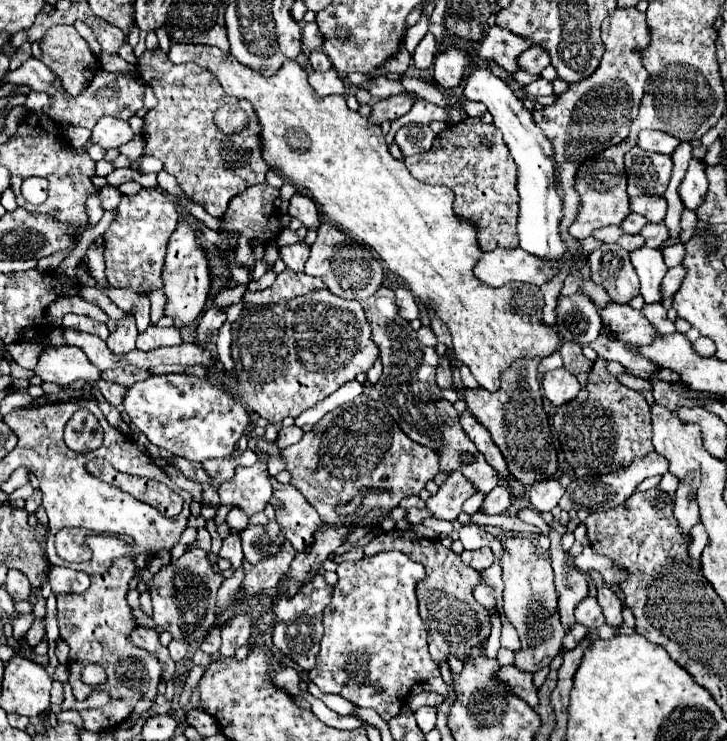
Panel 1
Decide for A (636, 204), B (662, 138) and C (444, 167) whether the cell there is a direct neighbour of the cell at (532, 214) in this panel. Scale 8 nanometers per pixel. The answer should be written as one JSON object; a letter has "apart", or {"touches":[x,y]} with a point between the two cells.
{"A":"apart","B":"apart","C":{"touches":[516,191]}}

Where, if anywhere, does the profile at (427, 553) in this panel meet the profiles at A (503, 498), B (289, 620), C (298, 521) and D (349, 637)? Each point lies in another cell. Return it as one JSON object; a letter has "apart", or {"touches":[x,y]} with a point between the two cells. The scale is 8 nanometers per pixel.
{"A":"apart","B":"apart","C":"apart","D":{"touches":[415,593]}}

